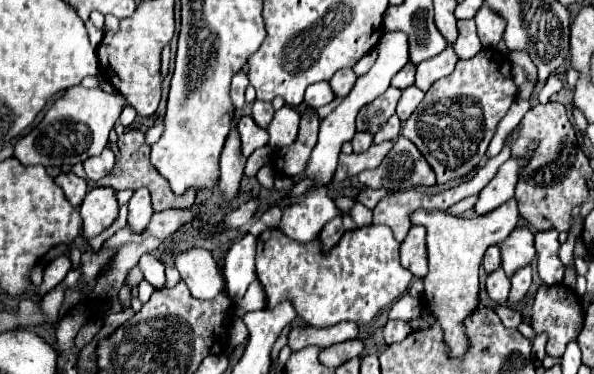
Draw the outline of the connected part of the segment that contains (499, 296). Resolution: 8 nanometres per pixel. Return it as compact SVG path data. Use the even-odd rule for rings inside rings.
M497 269L497 271L493 271L491 275L487 275L485 287L487 287L487 295L489 295L495 303L501 303L501 305L507 303L507 295L509 295L511 283L509 283L509 277L505 275L503 269Z

